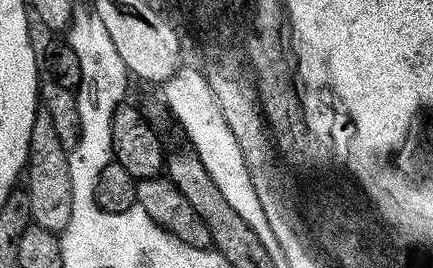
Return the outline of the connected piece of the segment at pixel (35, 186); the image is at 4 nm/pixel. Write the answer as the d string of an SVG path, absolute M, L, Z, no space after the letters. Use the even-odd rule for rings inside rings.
M42 109L35 114L33 132L29 136L29 152L25 167L25 189L29 196L32 223L49 232L59 234L73 216L73 187L70 184L68 151L53 129L49 112Z

